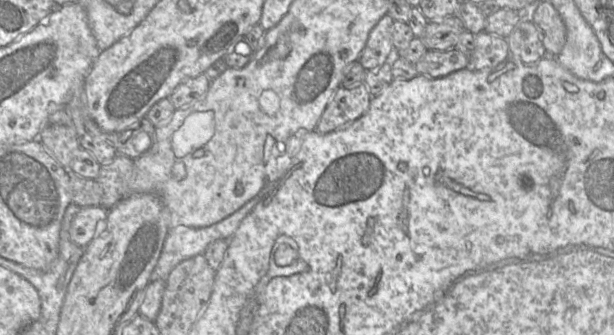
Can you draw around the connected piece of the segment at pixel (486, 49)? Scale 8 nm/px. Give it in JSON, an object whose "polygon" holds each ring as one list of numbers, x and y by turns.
{"polygon":[[481,32,474,34,474,48,469,55,469,67,476,71,492,68,509,56,509,46,505,38]]}

